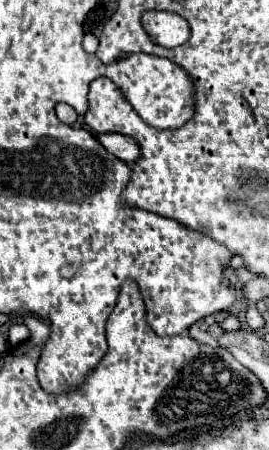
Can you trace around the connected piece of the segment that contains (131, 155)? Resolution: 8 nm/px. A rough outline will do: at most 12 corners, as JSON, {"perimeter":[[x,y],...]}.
{"perimeter":[[120,133],[98,135],[118,159],[132,165],[140,157],[134,139]]}

